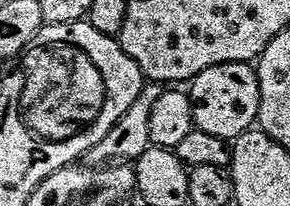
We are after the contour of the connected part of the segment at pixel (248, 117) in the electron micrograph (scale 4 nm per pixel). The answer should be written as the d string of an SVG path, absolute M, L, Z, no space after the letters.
M250 64L212 66L192 81L188 95L194 107L197 131L216 134L216 138L233 142L255 127L260 110L260 86L258 73Z

